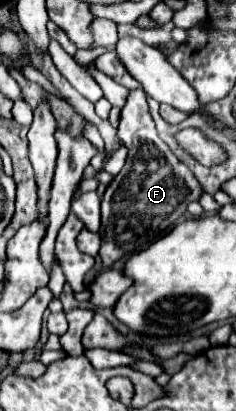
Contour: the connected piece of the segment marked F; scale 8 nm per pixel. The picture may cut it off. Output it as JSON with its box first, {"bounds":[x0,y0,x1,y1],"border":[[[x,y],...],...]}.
{"bounds":[100,90,204,270],"border":[[[130,90],[130,98],[122,108],[118,138],[130,150],[130,154],[120,174],[114,176],[102,196],[100,258],[104,262],[104,270],[116,260],[134,254],[164,236],[168,228],[174,226],[186,212],[186,206],[200,200],[204,194],[196,176],[158,138],[154,120],[148,112],[146,94],[142,90]]]}

